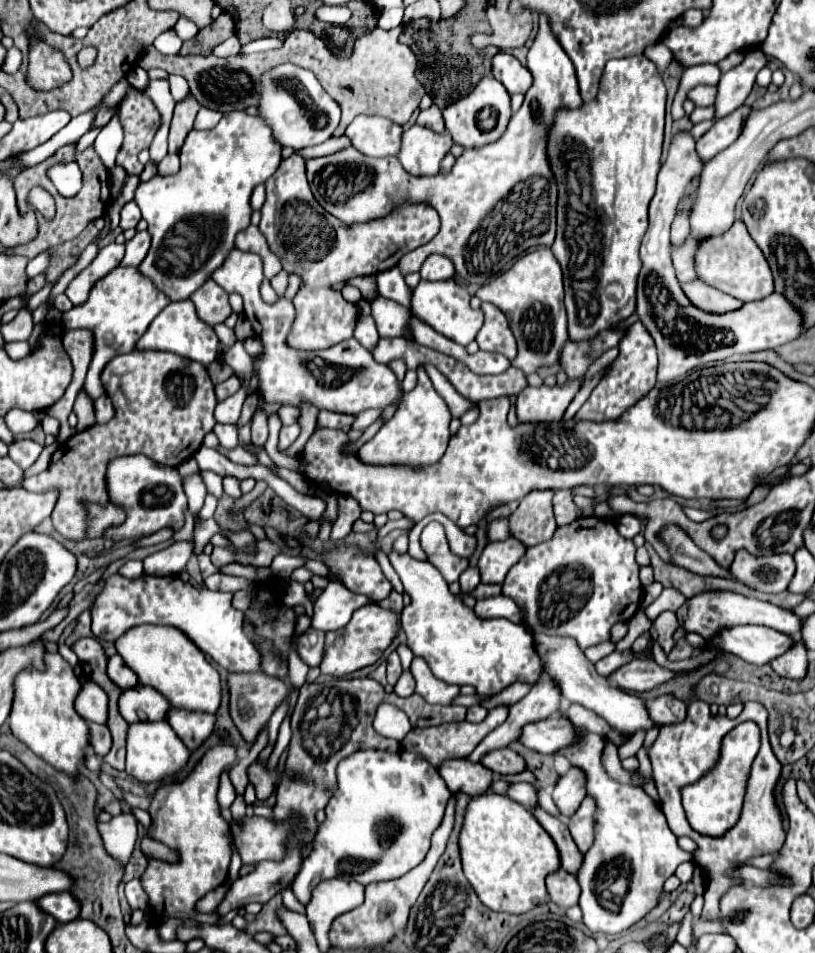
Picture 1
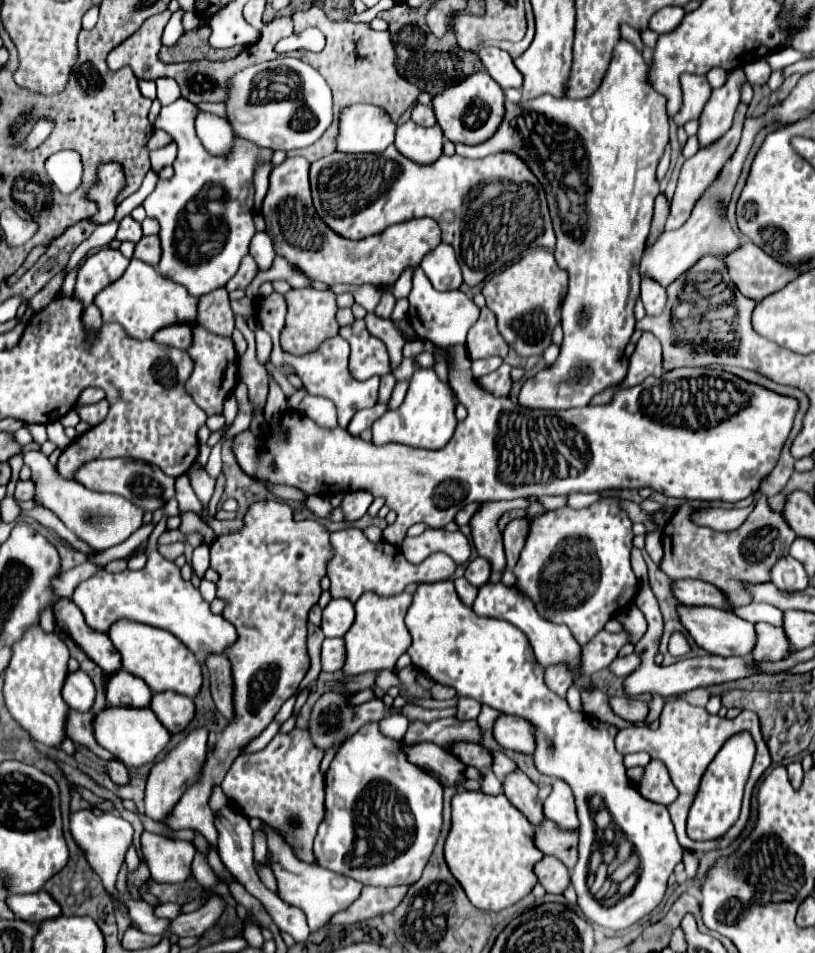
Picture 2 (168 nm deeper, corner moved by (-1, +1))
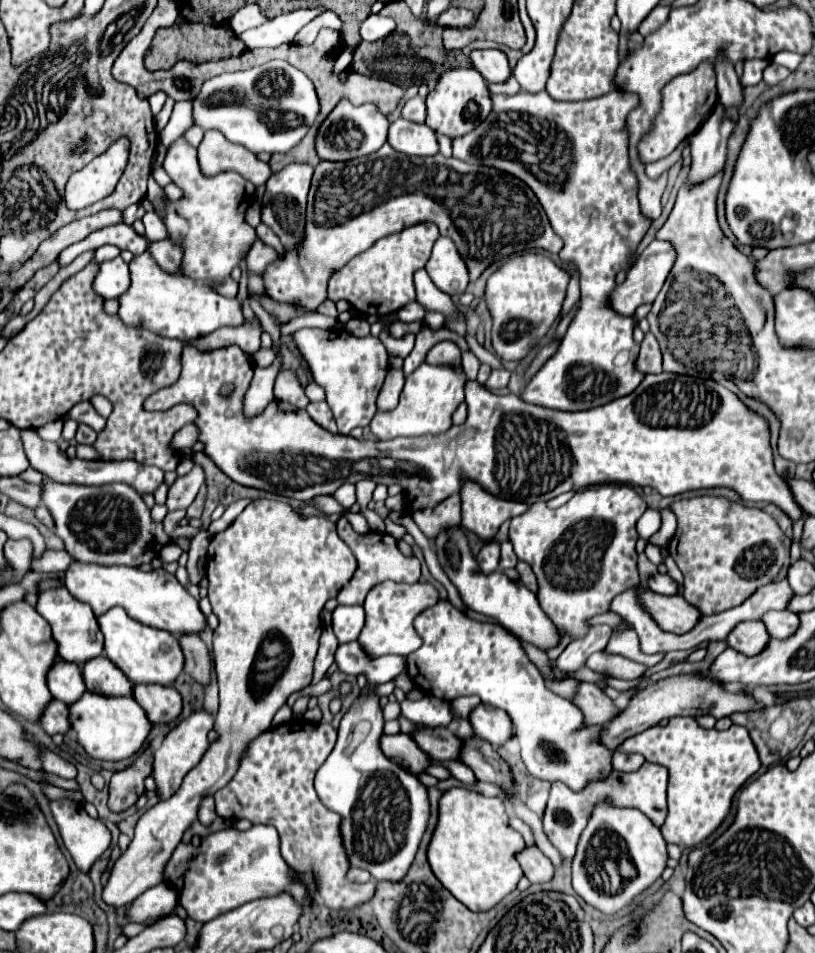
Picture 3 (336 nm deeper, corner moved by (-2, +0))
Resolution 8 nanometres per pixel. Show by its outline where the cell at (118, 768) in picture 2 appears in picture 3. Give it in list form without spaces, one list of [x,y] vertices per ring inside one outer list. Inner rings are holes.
[[[146,749],[131,766],[114,772],[110,780],[110,800],[108,800],[112,812],[122,812],[124,808],[132,806],[144,792],[144,780],[152,773],[149,755],[150,750]]]

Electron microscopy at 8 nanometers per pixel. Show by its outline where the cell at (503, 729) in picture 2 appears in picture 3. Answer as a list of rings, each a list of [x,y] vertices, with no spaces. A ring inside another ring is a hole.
[[[480,704],[470,714],[470,724],[476,736],[480,736],[486,742],[492,742],[494,748],[500,748],[514,738],[514,724],[508,718],[508,714],[504,714],[504,710],[500,708]]]

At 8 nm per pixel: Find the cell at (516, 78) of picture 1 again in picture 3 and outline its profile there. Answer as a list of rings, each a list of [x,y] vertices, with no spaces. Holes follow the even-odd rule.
[[[474,50],[470,60],[486,82],[506,82],[512,74],[508,56],[502,50]]]

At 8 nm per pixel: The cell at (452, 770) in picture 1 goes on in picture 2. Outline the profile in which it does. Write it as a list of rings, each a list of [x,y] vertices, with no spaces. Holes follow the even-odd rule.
[[[401,741],[401,749],[407,751],[407,761],[427,769],[427,773],[431,773],[443,787],[463,781],[465,765],[459,763],[459,759],[455,759],[449,751],[439,749],[439,745],[407,745]]]

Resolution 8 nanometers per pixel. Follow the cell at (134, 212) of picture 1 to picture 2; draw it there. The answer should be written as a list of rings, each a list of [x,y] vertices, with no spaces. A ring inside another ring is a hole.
[[[129,215],[123,217],[121,223],[119,223],[117,239],[119,239],[119,241],[131,241],[131,243],[137,243],[141,237],[143,237],[141,225],[139,225],[135,219],[131,219]]]

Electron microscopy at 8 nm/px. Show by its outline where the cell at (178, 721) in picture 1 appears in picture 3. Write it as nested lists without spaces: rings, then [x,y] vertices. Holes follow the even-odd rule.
[[[134,684],[134,700],[146,710],[146,716],[152,724],[168,724],[182,712],[182,696],[176,688]]]

